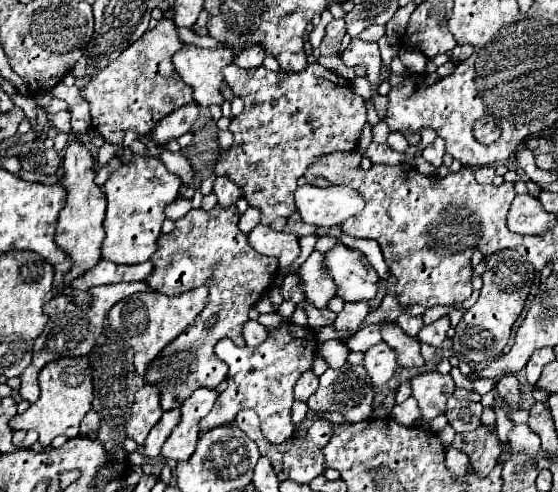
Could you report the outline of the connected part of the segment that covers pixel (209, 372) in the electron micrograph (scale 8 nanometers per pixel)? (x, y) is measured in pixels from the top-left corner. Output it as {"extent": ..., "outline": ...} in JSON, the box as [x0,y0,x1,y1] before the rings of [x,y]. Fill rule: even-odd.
{"extent":[145,205,277,411],"outline":[[[215,205],[211,211],[191,209],[183,219],[175,223],[175,229],[169,235],[159,237],[159,249],[155,253],[161,255],[151,259],[155,271],[151,271],[151,275],[147,277],[147,285],[153,291],[168,296],[179,295],[197,285],[205,285],[209,289],[215,287],[213,299],[215,311],[219,311],[219,315],[211,314],[211,306],[207,305],[187,331],[181,333],[173,343],[169,343],[151,363],[145,377],[147,381],[157,383],[163,389],[161,407],[165,411],[181,407],[195,389],[215,389],[227,377],[227,365],[215,363],[213,345],[223,337],[229,337],[239,347],[245,345],[243,325],[249,319],[249,311],[271,291],[273,281],[277,277],[277,259],[259,255],[255,253],[255,249],[249,247],[247,235],[241,233],[237,227],[239,218],[240,214],[235,205],[227,209]],[[185,367],[185,375],[171,375],[171,371],[183,373]]]}

